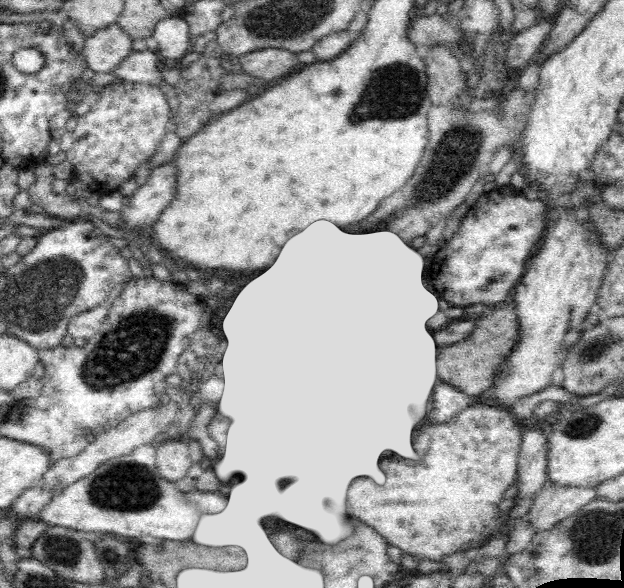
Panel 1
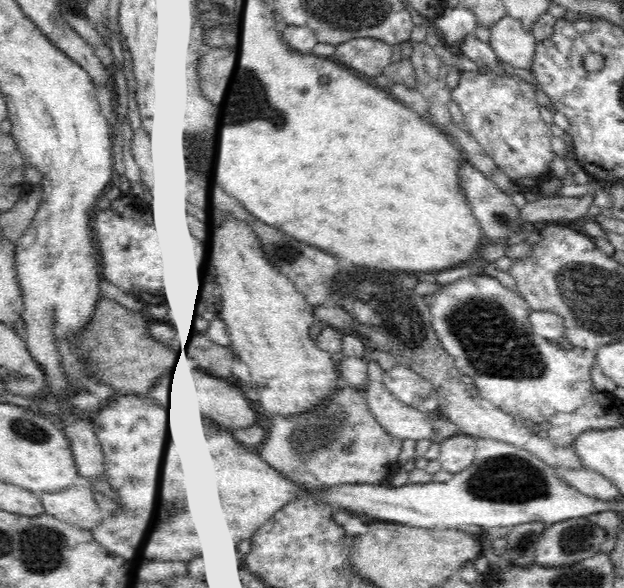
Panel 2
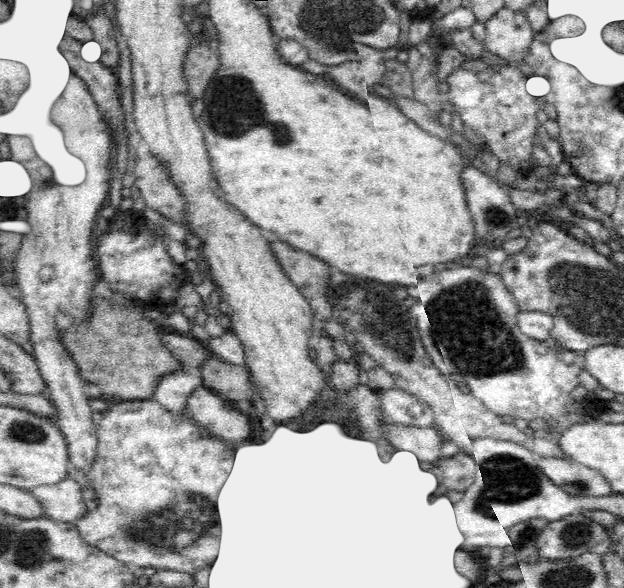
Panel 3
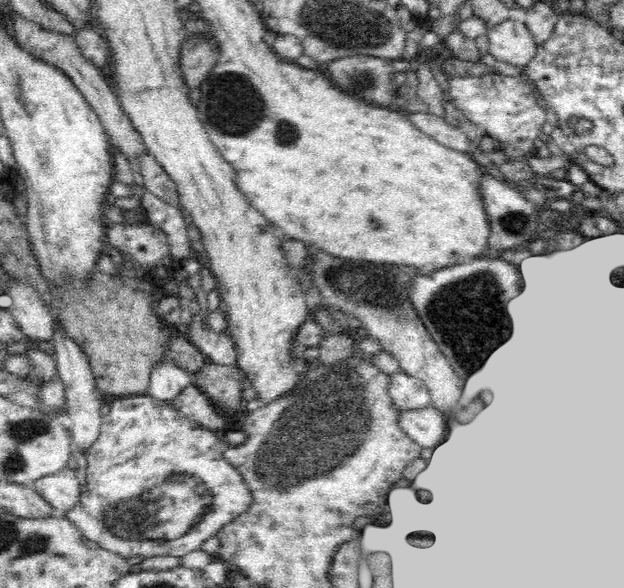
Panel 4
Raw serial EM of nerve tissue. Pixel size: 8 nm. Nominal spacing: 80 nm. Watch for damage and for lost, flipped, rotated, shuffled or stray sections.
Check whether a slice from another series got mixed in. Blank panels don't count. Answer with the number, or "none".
none

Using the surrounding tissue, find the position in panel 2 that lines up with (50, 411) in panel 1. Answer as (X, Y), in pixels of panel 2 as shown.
(581, 405)

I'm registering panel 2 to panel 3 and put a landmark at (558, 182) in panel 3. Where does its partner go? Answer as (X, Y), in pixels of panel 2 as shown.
(573, 190)

